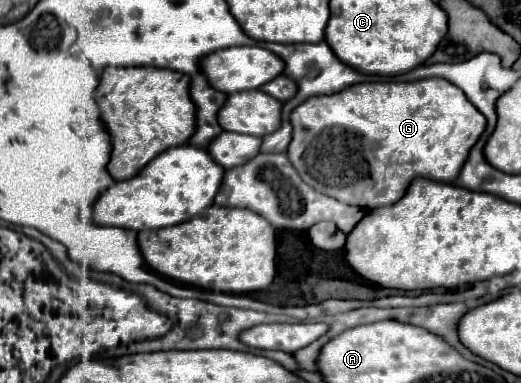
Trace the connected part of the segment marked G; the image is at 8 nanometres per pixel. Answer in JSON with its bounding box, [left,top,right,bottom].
[287,78,487,210]

